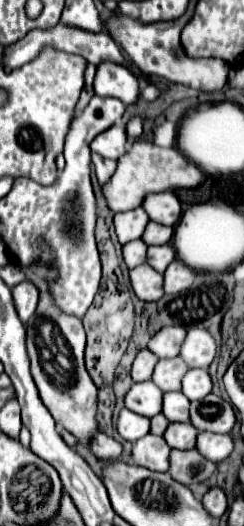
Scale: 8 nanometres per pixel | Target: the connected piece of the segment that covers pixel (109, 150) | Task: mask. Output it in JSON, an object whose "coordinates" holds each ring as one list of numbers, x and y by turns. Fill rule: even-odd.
{"coordinates":[[117,121,113,127,109,127,107,131,99,133,93,141,91,141,91,151,99,153,105,159,119,159,125,153,125,123]]}

